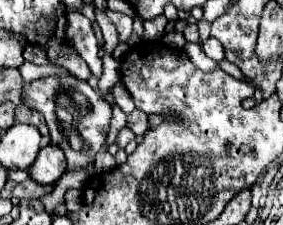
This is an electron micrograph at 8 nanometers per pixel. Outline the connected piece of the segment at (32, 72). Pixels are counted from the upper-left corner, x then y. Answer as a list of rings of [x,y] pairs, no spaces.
[[[24,62],[20,68],[20,74],[24,78],[24,82],[32,82],[36,78],[42,78],[42,76],[54,76],[54,74],[66,74],[64,68],[58,68],[56,64],[48,64],[48,66],[38,66],[38,64],[32,64],[32,62]]]

